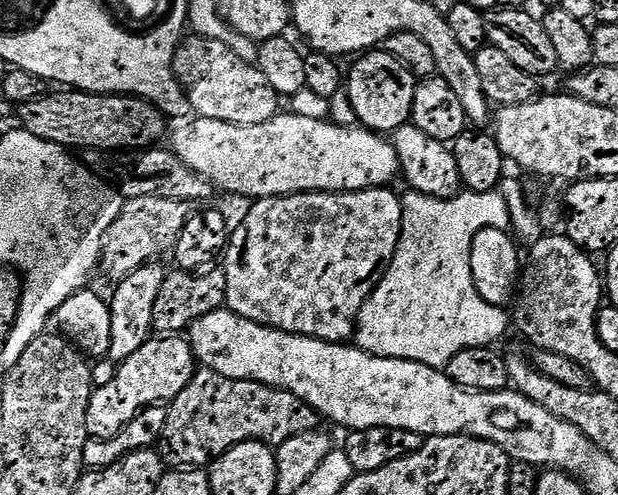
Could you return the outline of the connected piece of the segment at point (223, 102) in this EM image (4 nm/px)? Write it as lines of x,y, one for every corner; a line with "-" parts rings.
185,37
176,47
172,72
199,117
249,126
266,124
266,120
281,109
281,99
274,88
270,88
266,76
262,76
260,67
246,60
238,60
238,56
234,56
234,52
230,52
230,48
218,40

